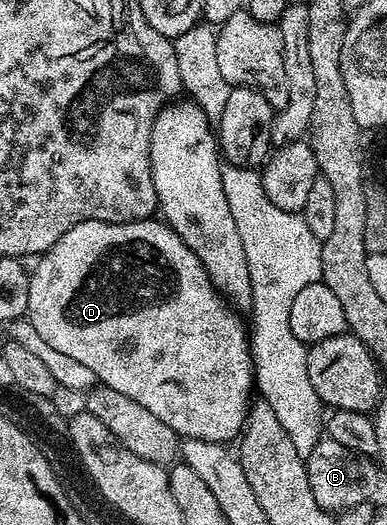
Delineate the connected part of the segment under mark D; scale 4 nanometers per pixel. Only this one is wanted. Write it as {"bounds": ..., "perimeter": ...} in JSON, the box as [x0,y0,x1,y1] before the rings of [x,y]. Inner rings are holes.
{"bounds":[26,218,256,444],"perimeter":[[[158,218],[133,220],[119,224],[85,220],[72,226],[72,230],[68,230],[64,234],[64,238],[60,238],[60,242],[56,242],[56,246],[43,252],[35,264],[38,265],[30,272],[26,316],[32,322],[32,326],[36,326],[36,334],[40,334],[40,338],[44,338],[44,342],[49,342],[56,350],[68,354],[68,358],[76,358],[76,362],[88,366],[88,370],[92,370],[94,379],[99,385],[112,390],[120,390],[120,394],[132,398],[132,402],[140,402],[140,406],[144,406],[144,410],[156,414],[156,418],[160,418],[160,422],[172,426],[172,430],[179,438],[226,444],[230,442],[230,439],[233,441],[246,427],[246,413],[250,411],[252,393],[256,388],[254,359],[250,356],[247,321],[235,309],[227,305],[218,289],[208,278],[200,258],[196,258],[196,254],[192,250],[188,250],[188,246],[170,229],[169,224]]]}

